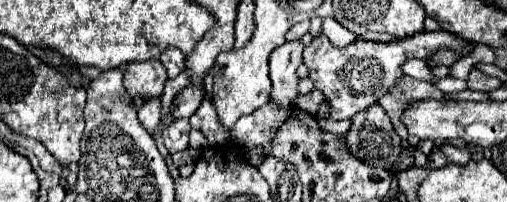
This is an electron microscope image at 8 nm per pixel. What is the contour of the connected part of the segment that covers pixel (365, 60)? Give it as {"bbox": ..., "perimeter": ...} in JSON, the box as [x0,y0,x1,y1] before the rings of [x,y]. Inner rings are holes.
{"bbox":[304,29,474,119],"perimeter":[[[438,29],[438,31],[420,31],[404,39],[392,39],[388,43],[374,41],[352,41],[346,47],[336,47],[328,41],[326,35],[318,35],[304,49],[304,65],[308,67],[308,77],[316,89],[320,89],[330,101],[330,119],[350,119],[360,109],[374,105],[376,97],[386,93],[396,79],[402,75],[400,65],[406,59],[418,57],[426,59],[438,49],[454,49],[460,53],[472,53],[474,43],[458,37],[456,33]]]}

